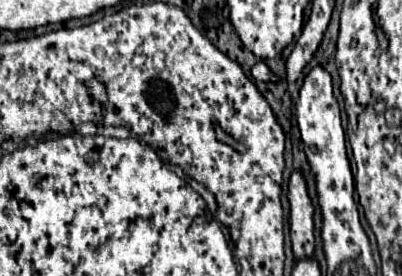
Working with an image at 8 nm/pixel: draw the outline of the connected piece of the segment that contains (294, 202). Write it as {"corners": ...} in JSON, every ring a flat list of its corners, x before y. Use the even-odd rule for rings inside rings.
{"corners":[[297,169,289,181,289,223,291,223,291,243,293,255,297,259,311,257,315,247,315,225,313,225,313,203,307,191,303,173]]}

